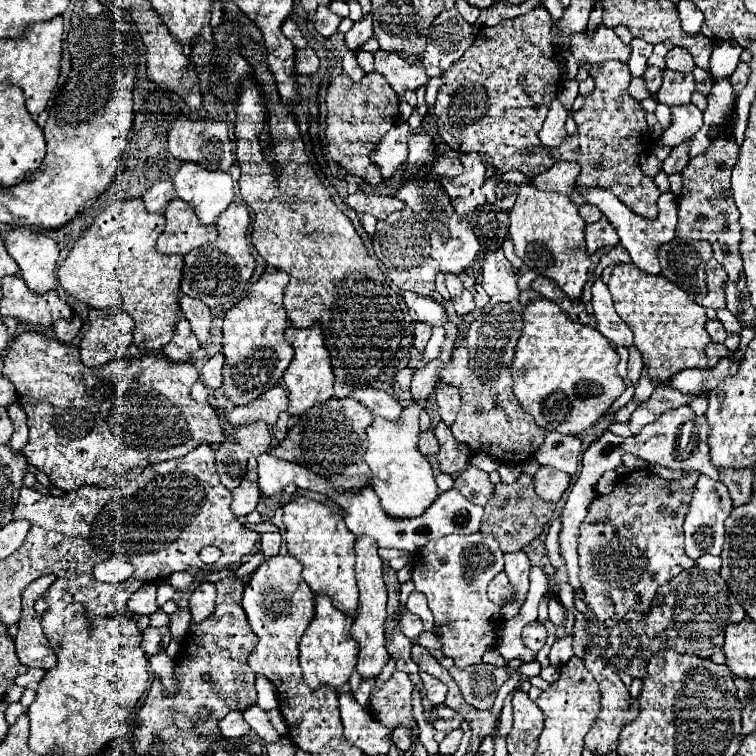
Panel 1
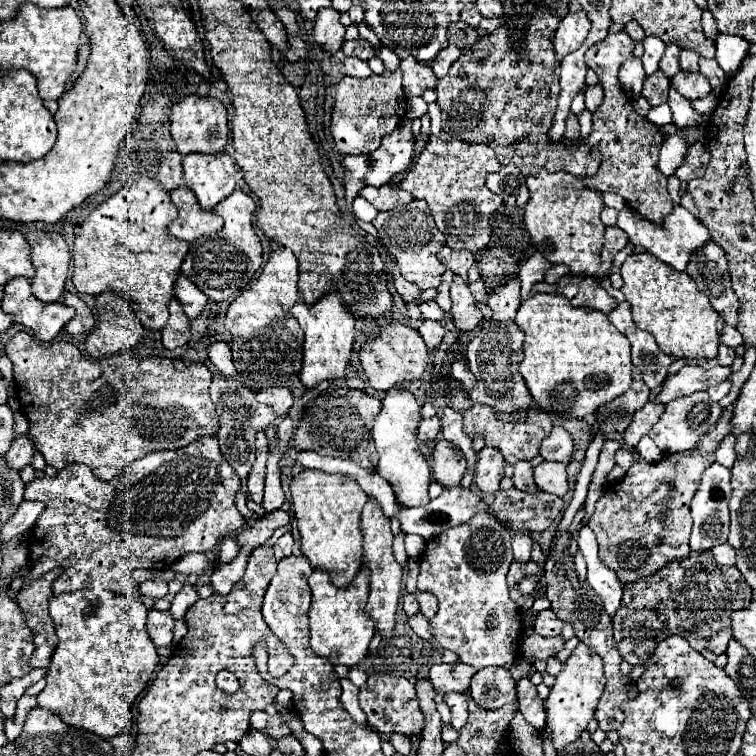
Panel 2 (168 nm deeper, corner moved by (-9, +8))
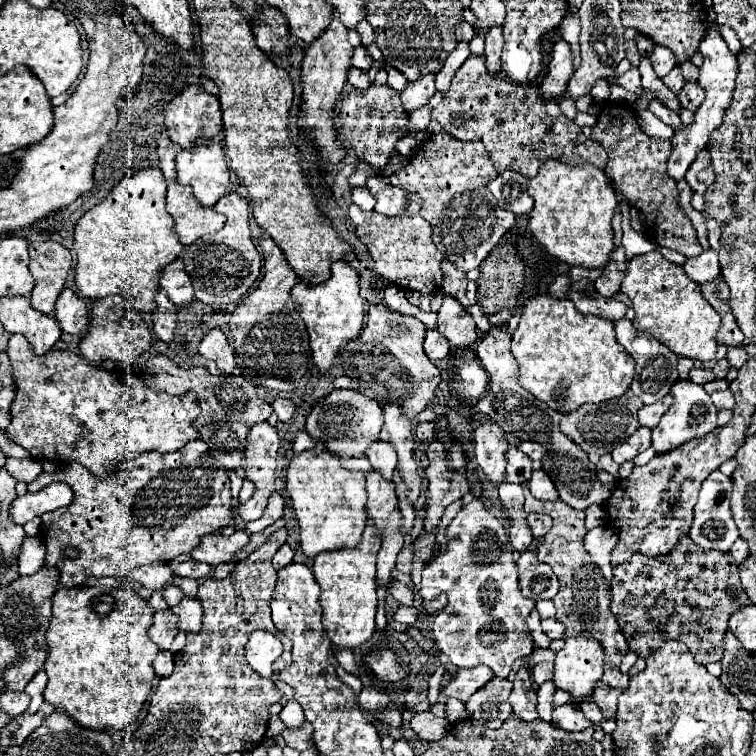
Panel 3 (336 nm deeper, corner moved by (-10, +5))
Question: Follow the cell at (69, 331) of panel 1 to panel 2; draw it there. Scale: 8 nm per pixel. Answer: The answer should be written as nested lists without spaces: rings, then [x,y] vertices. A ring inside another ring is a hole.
[[[67,292],[63,304],[67,304],[67,306],[71,306],[71,308],[77,310],[77,314],[73,316],[73,320],[69,320],[67,326],[65,326],[65,330],[69,334],[83,334],[83,332],[89,332],[95,326],[95,316],[93,316],[91,308],[79,296]]]

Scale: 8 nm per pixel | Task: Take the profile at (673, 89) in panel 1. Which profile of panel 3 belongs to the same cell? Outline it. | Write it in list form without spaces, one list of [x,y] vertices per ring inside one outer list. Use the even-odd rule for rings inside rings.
[[[686,83],[682,87],[678,99],[680,99],[682,109],[688,109],[694,113],[704,103],[704,89],[698,83]]]

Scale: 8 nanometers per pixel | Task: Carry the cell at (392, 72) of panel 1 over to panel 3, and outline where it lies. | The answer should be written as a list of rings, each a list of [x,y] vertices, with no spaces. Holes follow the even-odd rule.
[[[424,75],[416,83],[408,83],[406,91],[402,91],[402,107],[412,113],[424,105],[428,105],[430,97],[436,93],[434,75]]]

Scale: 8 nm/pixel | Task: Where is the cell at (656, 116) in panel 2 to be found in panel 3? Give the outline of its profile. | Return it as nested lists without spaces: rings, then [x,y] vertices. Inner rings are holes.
[[[642,111],[640,113],[640,129],[650,137],[660,137],[660,139],[670,139],[672,137],[672,129],[666,123],[662,123],[650,111]]]

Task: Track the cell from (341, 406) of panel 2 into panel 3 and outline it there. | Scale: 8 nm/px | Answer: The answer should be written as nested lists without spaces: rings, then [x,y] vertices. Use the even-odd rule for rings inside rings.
[[[336,389],[318,401],[312,407],[312,413],[306,419],[306,431],[314,441],[324,441],[334,455],[342,457],[360,457],[368,449],[370,443],[378,441],[378,433],[382,427],[382,407],[376,399],[362,395],[352,389]]]

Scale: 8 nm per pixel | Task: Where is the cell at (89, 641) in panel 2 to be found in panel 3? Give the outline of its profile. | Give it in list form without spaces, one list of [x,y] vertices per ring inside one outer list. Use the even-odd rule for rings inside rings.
[[[82,585],[58,589],[52,597],[52,619],[46,633],[48,657],[44,663],[44,671],[48,675],[48,685],[44,691],[44,701],[62,709],[86,729],[126,729],[130,723],[134,723],[156,679],[152,661],[160,649],[148,637],[152,617],[154,609],[136,591],[124,587]]]

